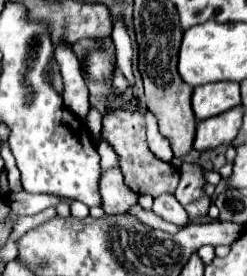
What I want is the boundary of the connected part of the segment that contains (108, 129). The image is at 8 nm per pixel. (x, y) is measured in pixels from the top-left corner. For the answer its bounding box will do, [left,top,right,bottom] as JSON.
[102,109,180,197]

